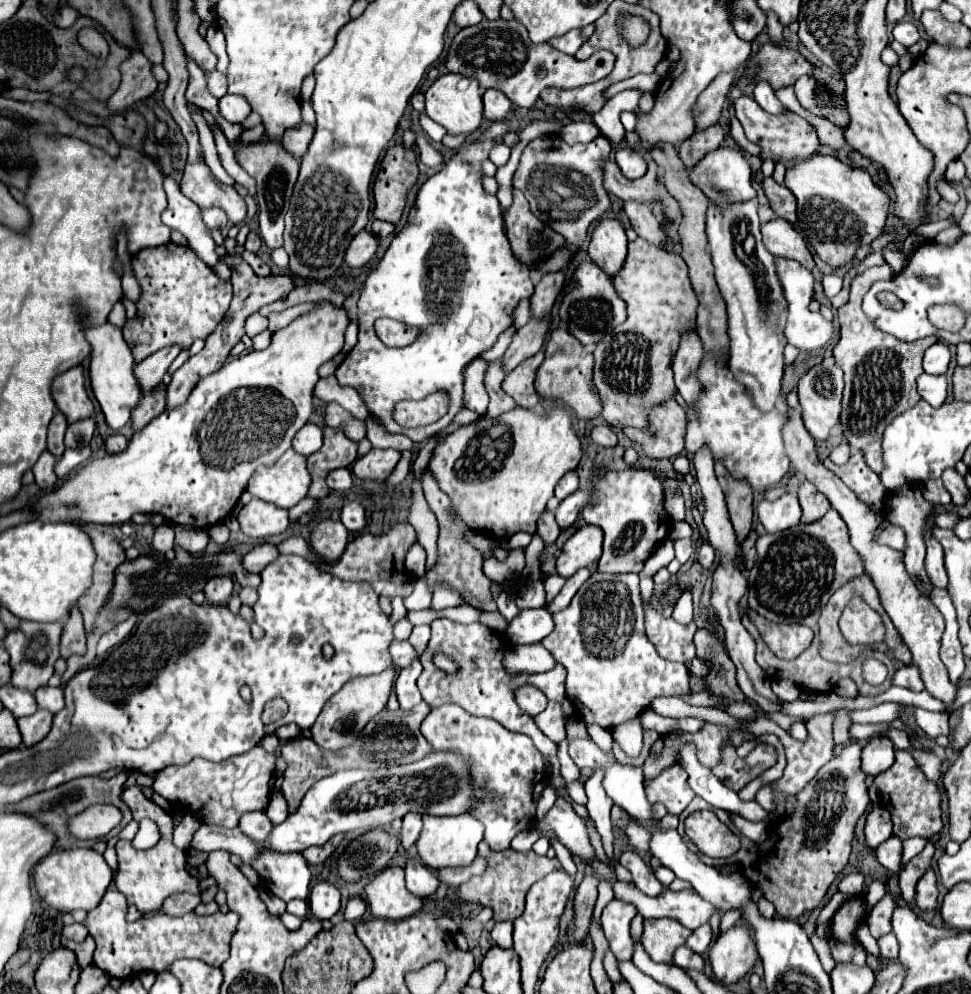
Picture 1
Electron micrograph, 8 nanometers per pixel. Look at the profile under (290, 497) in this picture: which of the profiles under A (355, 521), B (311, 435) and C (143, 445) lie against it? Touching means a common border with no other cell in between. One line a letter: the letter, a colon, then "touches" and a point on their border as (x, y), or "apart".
A: apart
B: touches (299, 452)
C: touches (266, 465)

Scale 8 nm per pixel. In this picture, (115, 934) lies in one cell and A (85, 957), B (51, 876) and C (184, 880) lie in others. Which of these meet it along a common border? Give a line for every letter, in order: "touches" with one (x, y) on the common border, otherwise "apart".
A: touches (95, 946)
B: touches (100, 900)
C: touches (123, 894)

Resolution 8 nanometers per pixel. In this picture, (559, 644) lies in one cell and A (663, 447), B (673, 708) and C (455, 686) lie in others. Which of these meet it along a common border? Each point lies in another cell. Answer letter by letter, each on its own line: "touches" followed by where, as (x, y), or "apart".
A: apart
B: touches (659, 696)
C: touches (562, 664)

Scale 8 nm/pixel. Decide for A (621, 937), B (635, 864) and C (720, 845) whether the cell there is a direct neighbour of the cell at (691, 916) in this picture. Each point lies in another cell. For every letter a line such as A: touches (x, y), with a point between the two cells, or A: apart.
A: touches (627, 902)
B: touches (647, 894)
C: apart

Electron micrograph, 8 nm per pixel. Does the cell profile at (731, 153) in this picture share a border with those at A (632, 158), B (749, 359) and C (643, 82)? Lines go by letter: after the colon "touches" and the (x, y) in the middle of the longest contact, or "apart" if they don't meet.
A: apart
B: touches (731, 202)
C: apart

